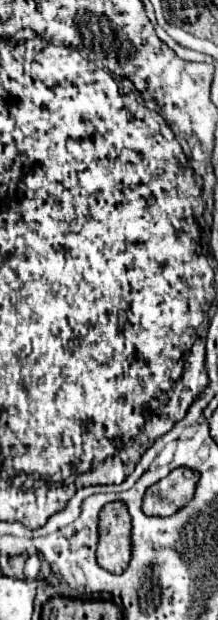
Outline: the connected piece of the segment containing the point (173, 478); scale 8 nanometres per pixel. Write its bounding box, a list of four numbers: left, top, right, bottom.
[143,467,199,515]

